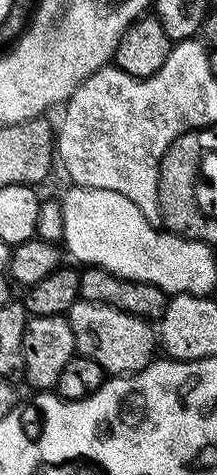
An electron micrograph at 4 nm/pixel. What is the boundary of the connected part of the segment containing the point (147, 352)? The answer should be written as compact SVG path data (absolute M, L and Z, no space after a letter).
M83 300L76 301L69 308L67 316L71 327L71 335L75 335L77 353L87 359L95 359L95 363L99 363L99 367L103 367L106 374L128 375L138 373L146 369L155 359L156 353L153 352L158 352L159 337L154 326L142 317L136 317L127 311L119 311L115 307L107 307L106 305Z

